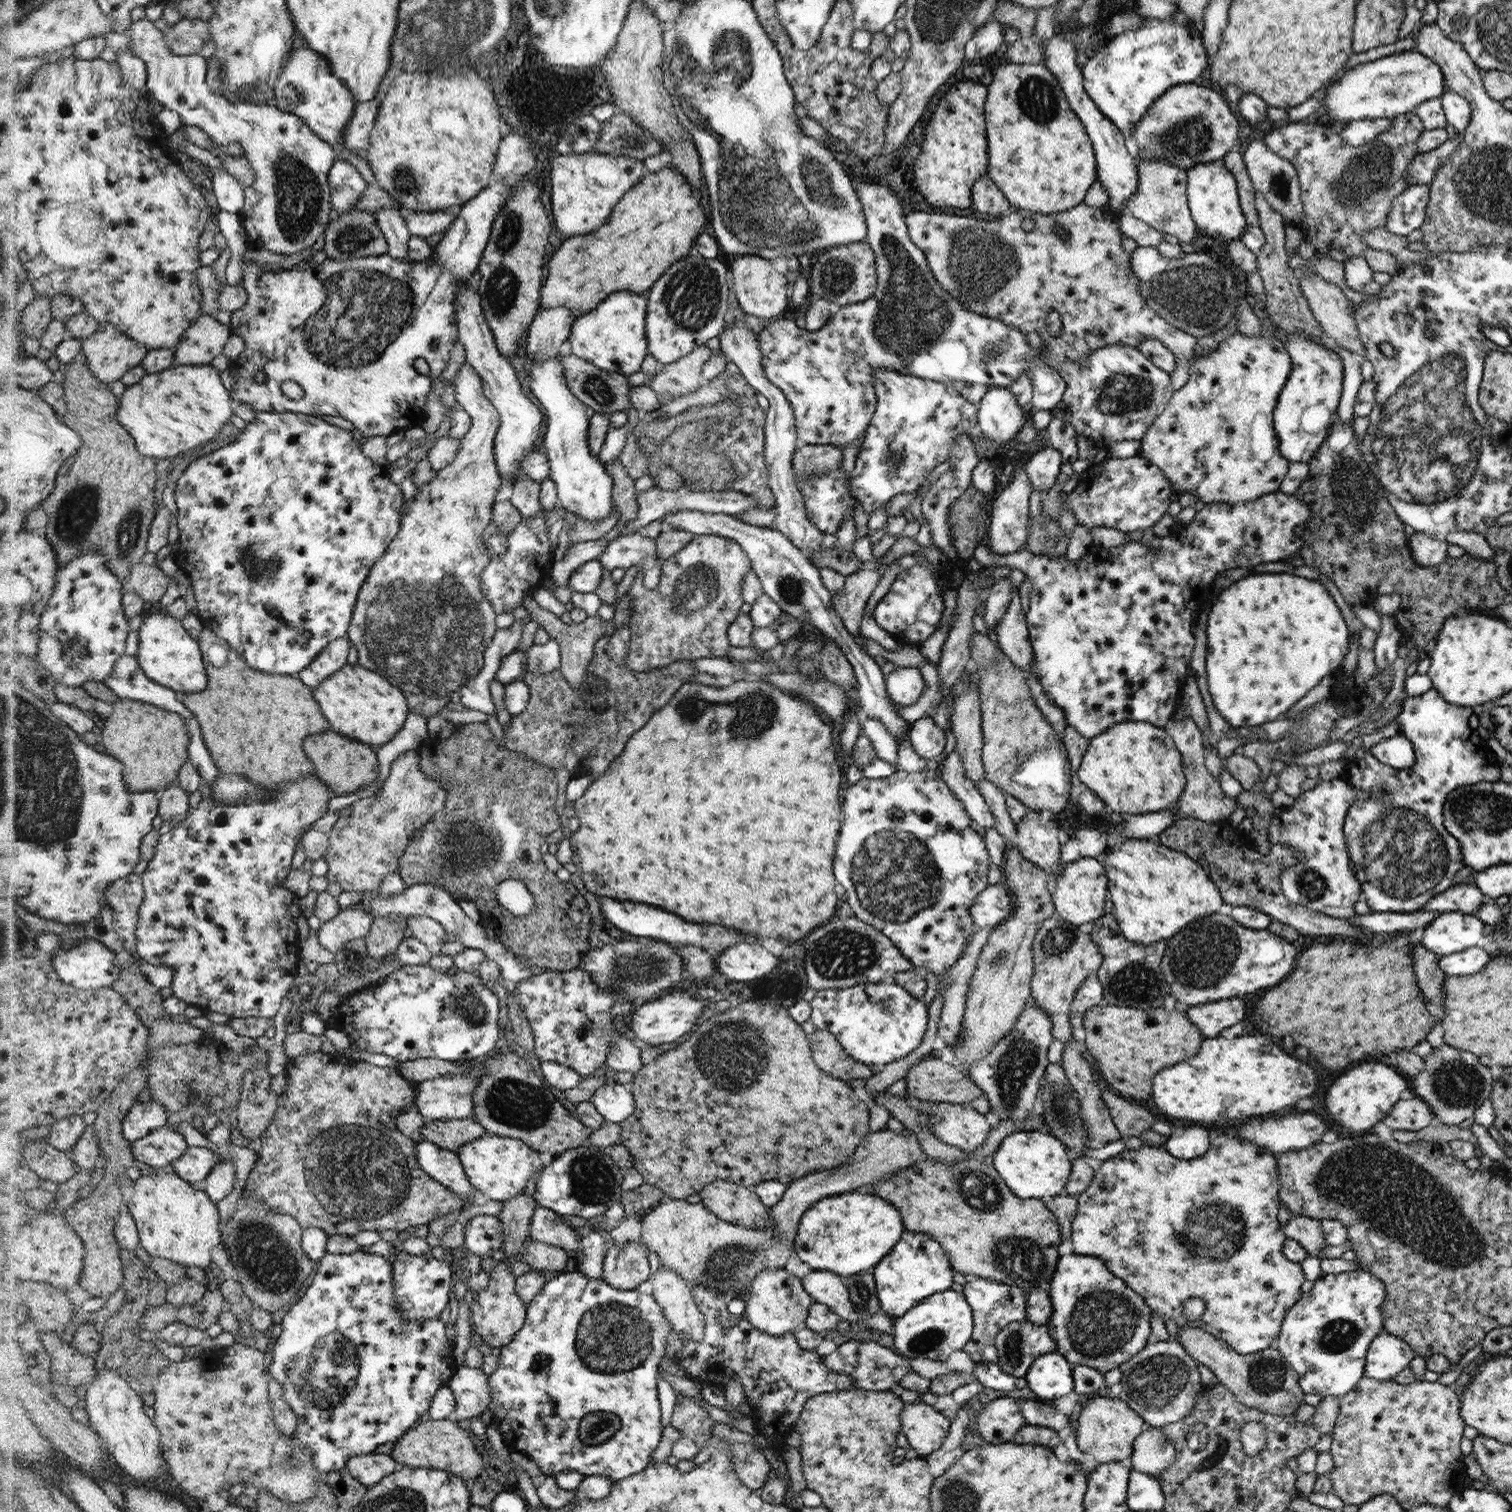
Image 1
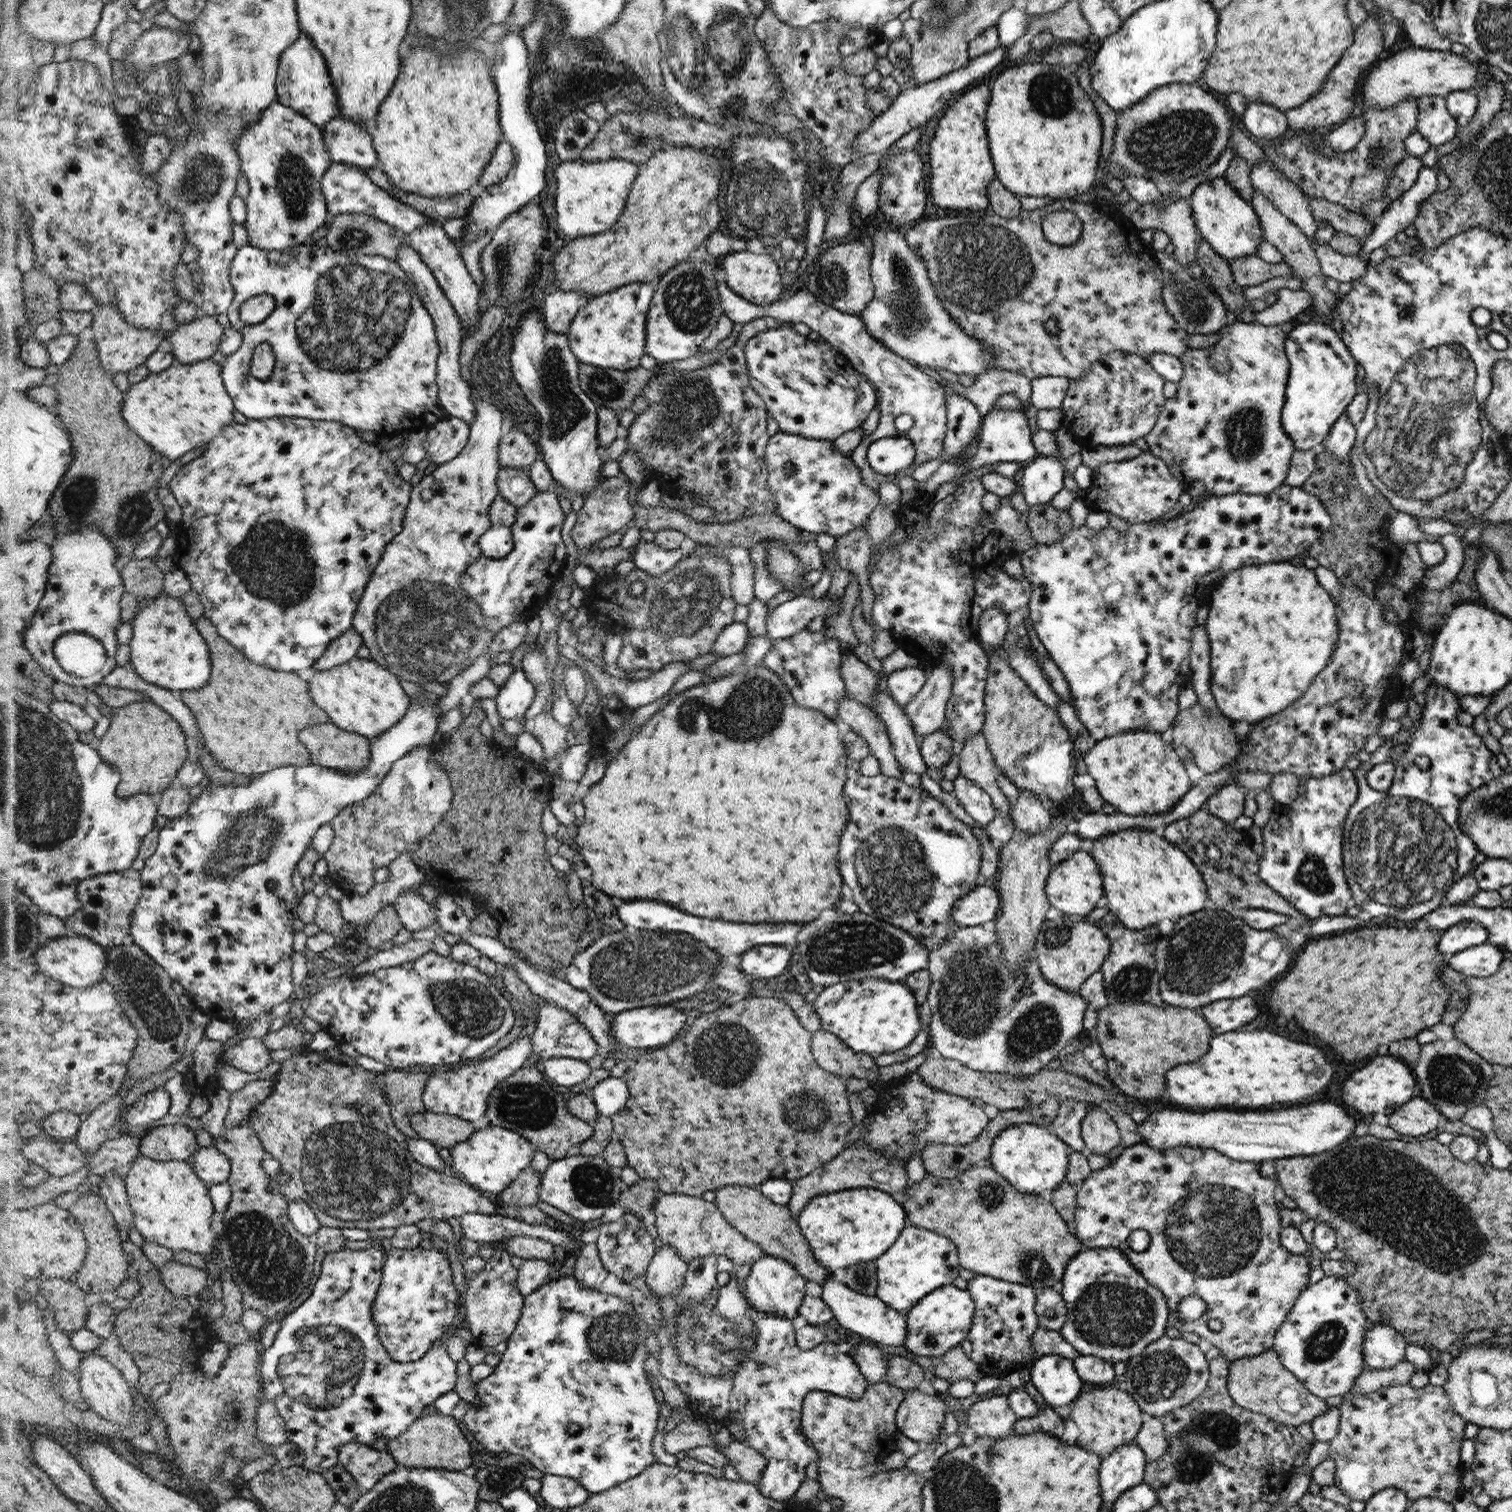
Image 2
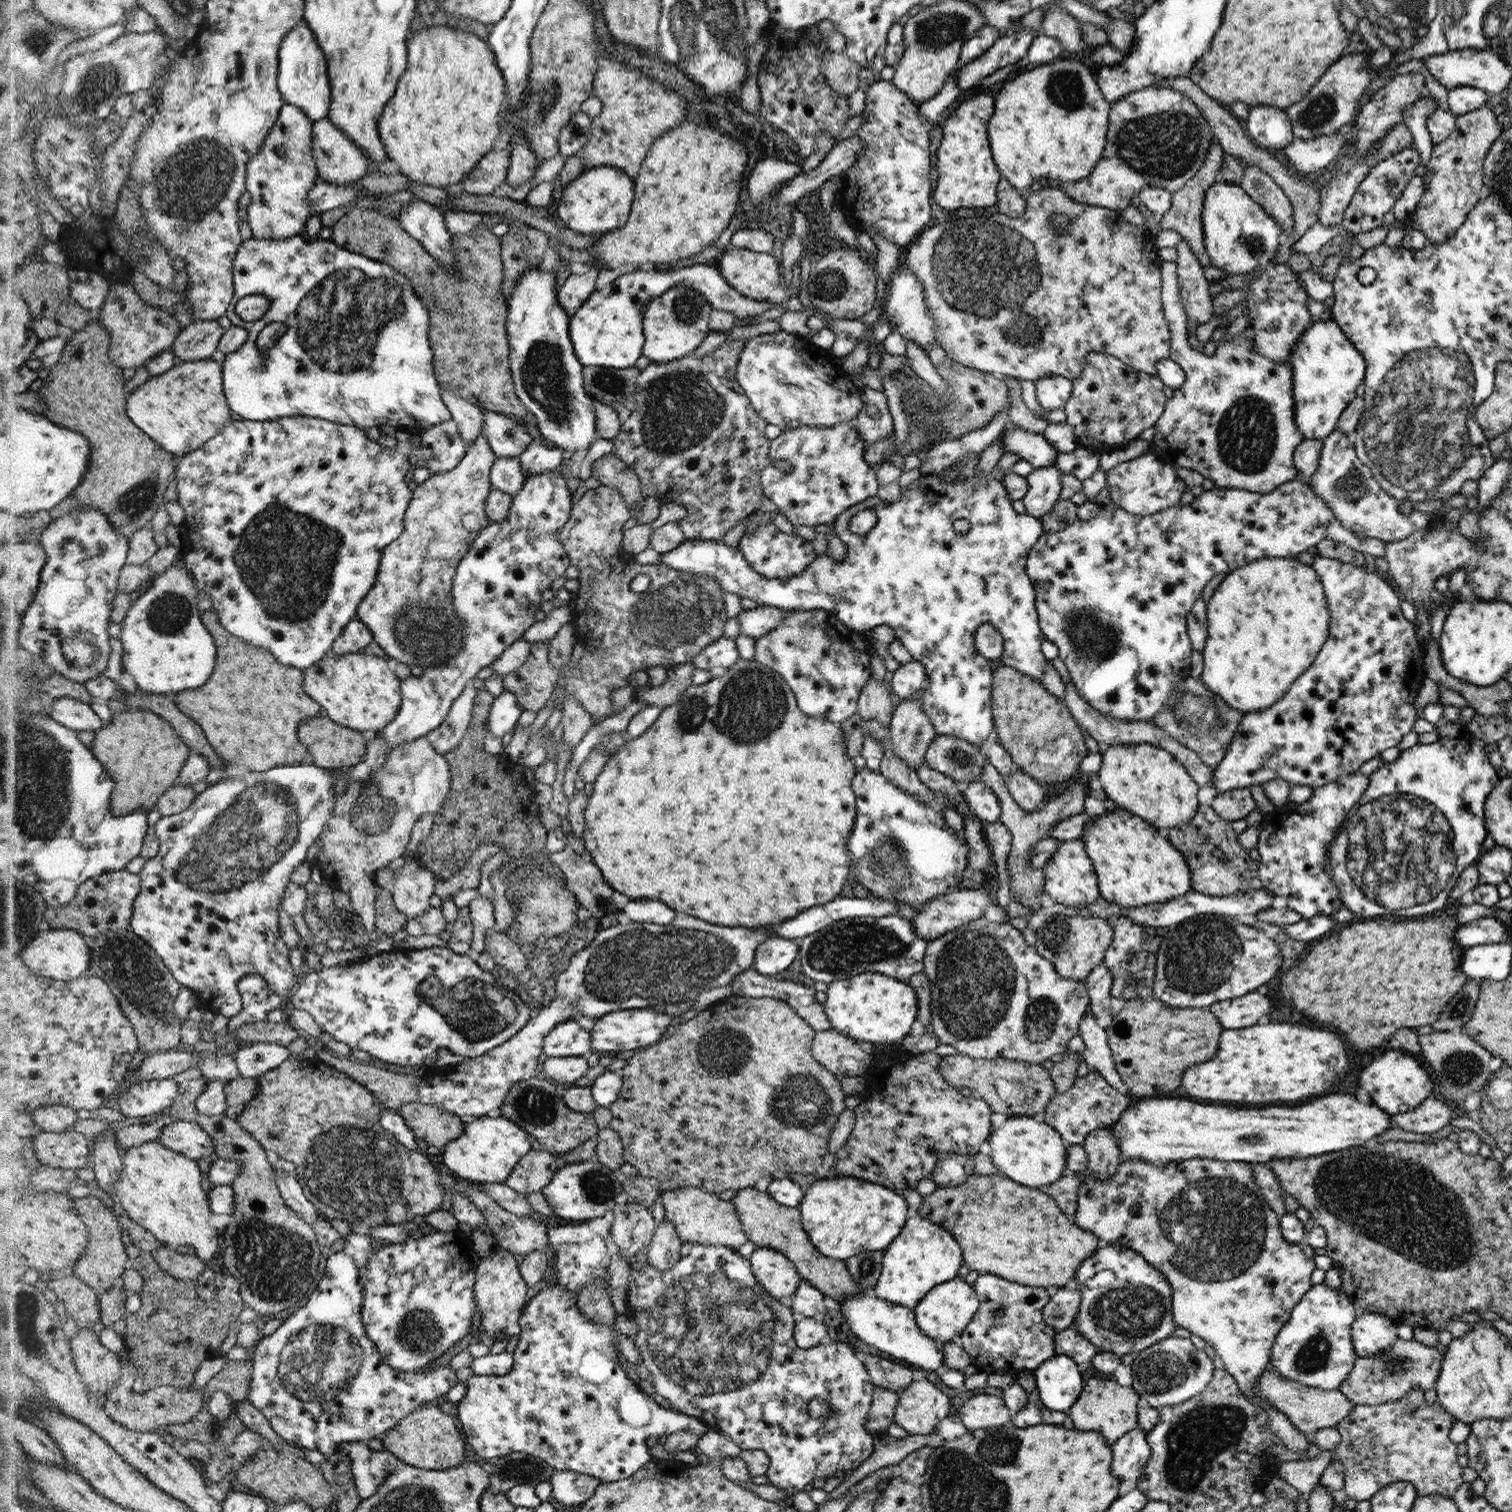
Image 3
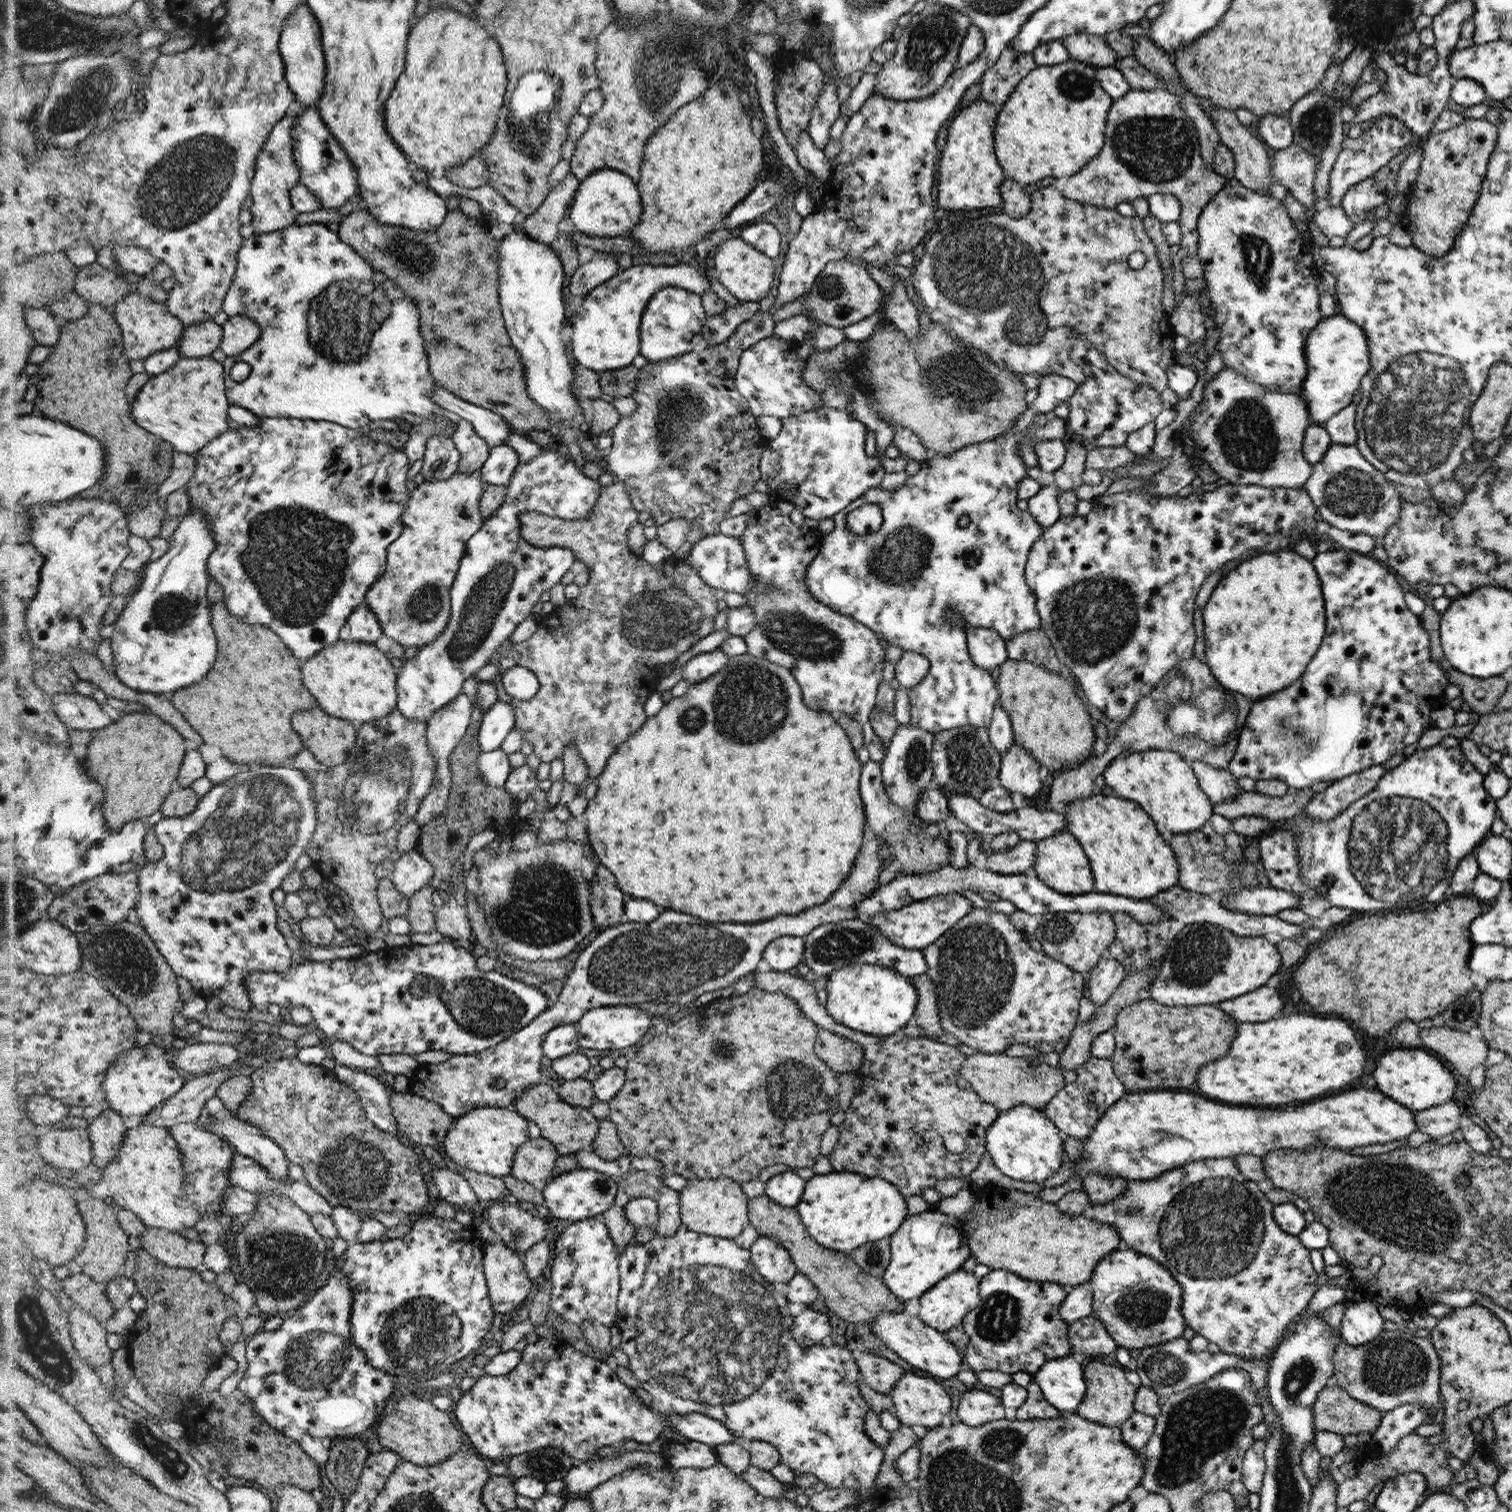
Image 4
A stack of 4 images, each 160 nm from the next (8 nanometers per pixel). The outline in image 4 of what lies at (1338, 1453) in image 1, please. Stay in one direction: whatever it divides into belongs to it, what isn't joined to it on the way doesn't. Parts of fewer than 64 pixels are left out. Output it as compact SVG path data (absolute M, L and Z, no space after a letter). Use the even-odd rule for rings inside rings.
M1412 1431L1398 1440L1396 1446L1389 1453L1382 1453L1380 1449L1374 1446L1374 1442L1366 1443L1364 1446L1369 1448L1366 1450L1368 1452L1367 1457L1360 1461L1358 1458L1353 1460L1354 1464L1357 1465L1357 1473L1337 1486L1337 1508L1348 1506L1357 1500L1365 1501L1368 1494L1376 1488L1378 1482L1382 1482L1385 1478L1394 1478L1399 1474L1408 1474L1414 1471L1423 1474L1427 1482L1428 1493L1440 1492L1454 1482L1455 1470L1448 1464L1446 1452L1437 1444L1430 1444L1427 1436L1421 1436L1416 1431Z

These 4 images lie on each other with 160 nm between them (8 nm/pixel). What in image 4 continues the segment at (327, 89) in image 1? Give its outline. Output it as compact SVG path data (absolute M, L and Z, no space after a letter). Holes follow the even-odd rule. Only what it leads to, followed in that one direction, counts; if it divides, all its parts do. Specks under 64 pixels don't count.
M306 2L294 8L285 20L280 40L280 53L285 63L286 79L298 102L303 106L317 106L325 90L325 53L321 42L320 22Z

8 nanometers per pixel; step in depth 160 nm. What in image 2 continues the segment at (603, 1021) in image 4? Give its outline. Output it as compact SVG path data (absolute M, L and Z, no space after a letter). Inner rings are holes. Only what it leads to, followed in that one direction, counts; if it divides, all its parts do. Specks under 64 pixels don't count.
M672 1004L633 1008L611 1016L611 1033L619 1046L632 1047L634 1050L645 1048L654 1050L670 1044L678 1032L686 1026L686 1014Z

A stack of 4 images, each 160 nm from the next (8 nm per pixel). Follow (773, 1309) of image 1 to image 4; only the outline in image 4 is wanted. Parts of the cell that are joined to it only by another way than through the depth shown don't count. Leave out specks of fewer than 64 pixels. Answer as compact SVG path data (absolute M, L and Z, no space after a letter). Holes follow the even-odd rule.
M759 1235L750 1252L752 1252L752 1262L769 1282L788 1284L797 1273L792 1256L781 1243L772 1238Z

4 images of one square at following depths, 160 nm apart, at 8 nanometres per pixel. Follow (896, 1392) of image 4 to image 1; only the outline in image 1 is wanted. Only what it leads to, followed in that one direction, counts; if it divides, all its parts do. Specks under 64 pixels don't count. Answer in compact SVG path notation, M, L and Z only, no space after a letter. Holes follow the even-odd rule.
M906 1404L902 1409L902 1432L920 1458L938 1450L949 1434L950 1420L928 1404Z

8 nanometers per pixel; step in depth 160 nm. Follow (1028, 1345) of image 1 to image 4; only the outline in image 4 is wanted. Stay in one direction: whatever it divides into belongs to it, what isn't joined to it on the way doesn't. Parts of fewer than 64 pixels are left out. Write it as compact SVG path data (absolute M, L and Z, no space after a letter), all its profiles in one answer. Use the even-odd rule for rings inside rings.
M1091 1314L1069 1323L1069 1345L1073 1346L1072 1354L1082 1352L1086 1361L1112 1355L1119 1346L1116 1339L1109 1334L1108 1327Z

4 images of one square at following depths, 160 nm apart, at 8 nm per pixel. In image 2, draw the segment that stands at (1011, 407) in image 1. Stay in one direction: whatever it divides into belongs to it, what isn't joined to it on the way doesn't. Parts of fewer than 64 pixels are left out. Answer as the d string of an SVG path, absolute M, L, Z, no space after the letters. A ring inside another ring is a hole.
M992 407L981 421L978 439L975 446L967 458L961 462L961 467L966 470L974 470L984 466L984 464L994 464L995 462L1018 462L1025 460L1033 461L1037 449L1033 442L1034 425L1032 423L1031 413L1026 408L1010 411Z

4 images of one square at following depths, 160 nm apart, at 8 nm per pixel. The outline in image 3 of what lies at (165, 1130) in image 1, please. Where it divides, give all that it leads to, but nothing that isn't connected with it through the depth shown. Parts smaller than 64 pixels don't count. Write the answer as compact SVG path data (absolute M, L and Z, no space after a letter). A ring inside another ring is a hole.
M178 1121L166 1126L158 1139L172 1151L178 1151L194 1161L210 1159L213 1163L218 1159L217 1144L200 1123Z

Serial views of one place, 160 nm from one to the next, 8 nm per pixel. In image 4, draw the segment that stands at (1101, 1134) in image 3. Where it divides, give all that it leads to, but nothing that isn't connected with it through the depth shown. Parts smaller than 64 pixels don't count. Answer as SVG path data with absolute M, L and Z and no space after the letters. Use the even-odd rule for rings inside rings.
M1090 1173L1084 1178L1083 1187L1090 1206L1114 1204L1118 1198L1124 1198L1129 1192L1129 1182L1124 1178L1104 1178L1100 1173Z

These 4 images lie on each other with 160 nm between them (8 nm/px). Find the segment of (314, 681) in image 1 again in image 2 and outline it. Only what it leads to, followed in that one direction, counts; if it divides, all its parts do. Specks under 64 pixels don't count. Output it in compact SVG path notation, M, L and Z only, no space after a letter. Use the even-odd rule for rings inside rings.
M350 628L347 633L342 634L342 637L328 647L325 655L313 666L314 670L326 671L345 664L356 657L361 646L362 637L353 628Z

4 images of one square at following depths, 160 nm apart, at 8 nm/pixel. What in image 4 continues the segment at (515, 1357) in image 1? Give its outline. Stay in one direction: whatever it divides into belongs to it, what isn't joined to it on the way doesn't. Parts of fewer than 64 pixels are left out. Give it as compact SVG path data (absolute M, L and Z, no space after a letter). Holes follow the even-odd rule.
M536 1326L535 1332L538 1340L528 1343L521 1354L520 1364L512 1372L502 1376L481 1376L451 1409L472 1446L488 1460L496 1462L514 1454L552 1446L568 1454L576 1463L589 1462L601 1458L598 1450L604 1446L613 1446L626 1440L636 1440L641 1446L648 1444L660 1438L667 1426L684 1434L686 1438L717 1449L738 1442L732 1430L709 1416L690 1413L686 1416L665 1417L662 1413L654 1412L649 1404L641 1402L634 1388L628 1388L628 1384L620 1382L606 1361L599 1361L574 1349L570 1343L559 1338L559 1332L554 1327Z

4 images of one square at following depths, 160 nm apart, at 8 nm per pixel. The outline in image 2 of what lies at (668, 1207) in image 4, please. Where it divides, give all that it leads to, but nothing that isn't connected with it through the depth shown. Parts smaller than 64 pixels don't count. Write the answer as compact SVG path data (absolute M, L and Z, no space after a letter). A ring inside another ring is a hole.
M663 1244L647 1268L646 1284L655 1296L676 1292L685 1282L688 1264L669 1244Z

